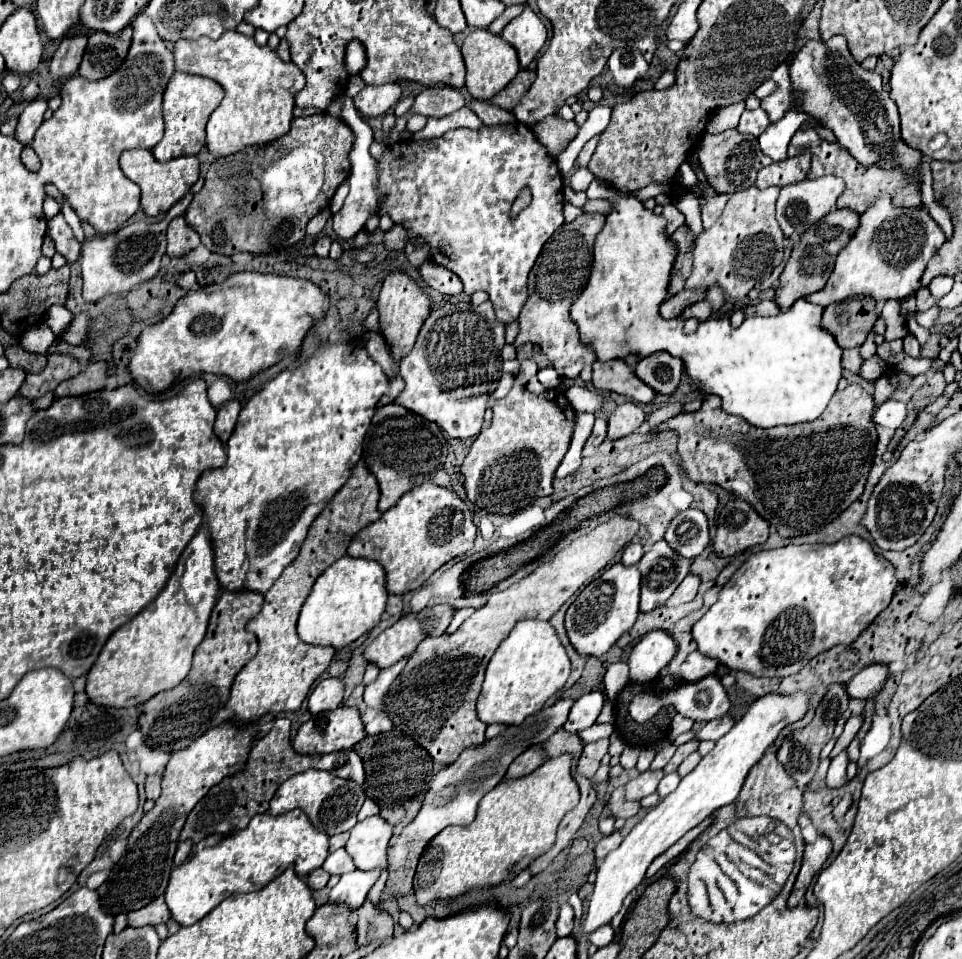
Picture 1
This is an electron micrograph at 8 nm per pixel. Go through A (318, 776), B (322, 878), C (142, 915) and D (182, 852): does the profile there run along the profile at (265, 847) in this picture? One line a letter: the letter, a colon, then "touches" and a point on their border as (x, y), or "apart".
A: touches (306, 815)
B: touches (314, 870)
C: touches (167, 906)
D: touches (183, 861)

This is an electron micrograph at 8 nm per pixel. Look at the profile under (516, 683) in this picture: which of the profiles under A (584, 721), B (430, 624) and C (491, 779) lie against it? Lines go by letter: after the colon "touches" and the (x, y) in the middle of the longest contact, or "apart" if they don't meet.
A: apart
B: apart
C: touches (525, 719)

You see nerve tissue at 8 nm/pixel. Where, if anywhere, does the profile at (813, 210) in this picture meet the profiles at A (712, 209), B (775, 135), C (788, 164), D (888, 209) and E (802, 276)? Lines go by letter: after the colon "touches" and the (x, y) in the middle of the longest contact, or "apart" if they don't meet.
A: apart
B: apart
C: touches (792, 183)
D: apart
E: touches (815, 223)

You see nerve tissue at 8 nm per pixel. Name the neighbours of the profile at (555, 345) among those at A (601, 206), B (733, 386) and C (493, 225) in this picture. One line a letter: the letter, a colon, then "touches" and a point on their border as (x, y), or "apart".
A: touches (594, 212)
B: touches (582, 292)
C: touches (532, 268)

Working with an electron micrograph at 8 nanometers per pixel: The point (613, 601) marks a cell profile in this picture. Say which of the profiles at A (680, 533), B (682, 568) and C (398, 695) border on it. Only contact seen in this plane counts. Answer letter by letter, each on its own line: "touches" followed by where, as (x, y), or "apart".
A: apart
B: touches (639, 587)
C: touches (596, 576)

